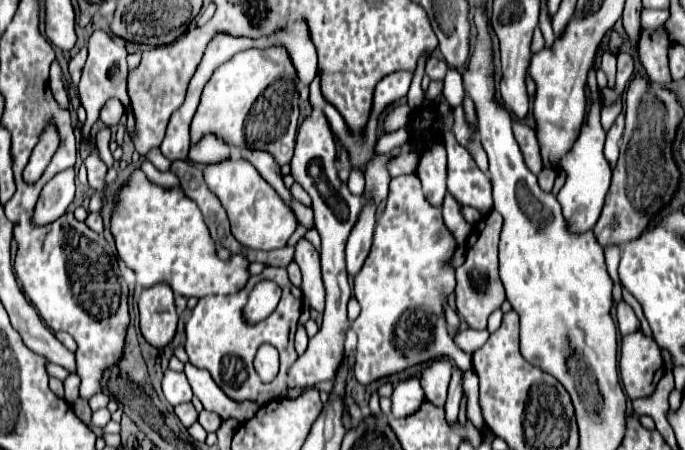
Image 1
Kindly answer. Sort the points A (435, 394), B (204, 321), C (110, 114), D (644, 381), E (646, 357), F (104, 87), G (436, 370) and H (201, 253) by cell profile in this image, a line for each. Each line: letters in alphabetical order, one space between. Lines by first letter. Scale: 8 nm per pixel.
A G
B
C
D E
F
H

